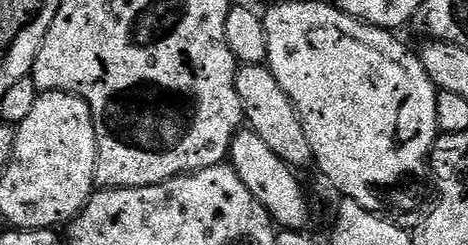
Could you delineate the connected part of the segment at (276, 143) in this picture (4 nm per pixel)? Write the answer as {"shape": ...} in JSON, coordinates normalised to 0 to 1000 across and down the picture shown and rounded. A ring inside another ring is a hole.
{"shape":[[[532,257],[515,269],[504,298],[504,359],[509,396],[517,396],[521,482],[528,514],[545,551],[568,576],[568,596],[585,608],[605,665],[626,690],[643,690],[669,661],[662,576],[654,567],[654,527],[632,457],[632,433],[611,396],[603,347],[585,314],[571,265]]]}

